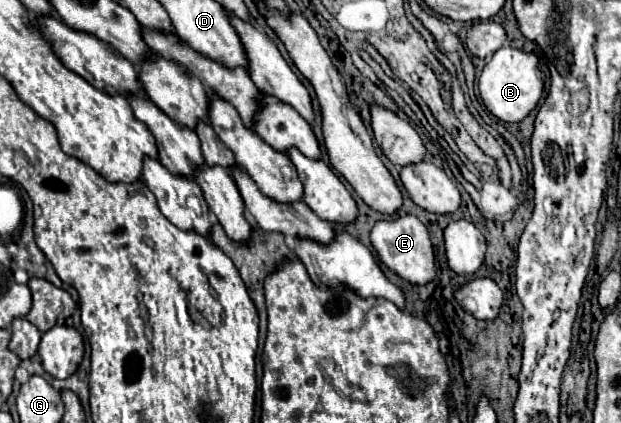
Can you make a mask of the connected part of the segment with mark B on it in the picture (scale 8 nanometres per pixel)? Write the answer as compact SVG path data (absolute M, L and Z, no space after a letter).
M500 47L492 59L486 63L478 77L480 85L480 97L486 105L486 109L506 121L506 123L516 123L522 121L542 99L544 93L544 75L538 67L538 57L534 53L526 53L522 49L514 47Z

